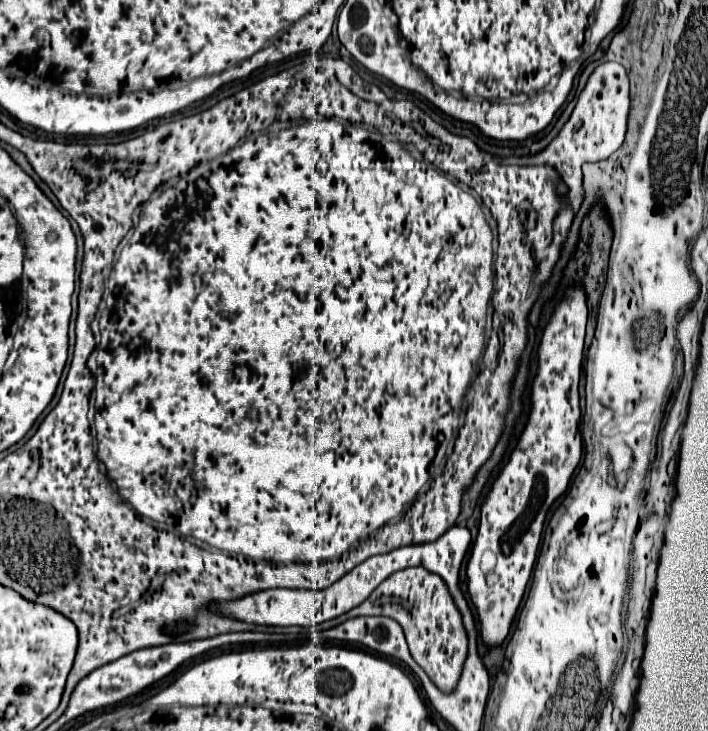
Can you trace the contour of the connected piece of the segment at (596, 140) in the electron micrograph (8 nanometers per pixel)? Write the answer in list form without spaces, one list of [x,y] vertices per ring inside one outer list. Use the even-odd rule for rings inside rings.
[[[604,62],[590,76],[570,120],[564,124],[560,134],[550,144],[564,146],[564,150],[568,150],[568,160],[580,162],[606,160],[624,142],[624,134],[628,128],[628,112],[630,112],[628,74],[618,62]]]

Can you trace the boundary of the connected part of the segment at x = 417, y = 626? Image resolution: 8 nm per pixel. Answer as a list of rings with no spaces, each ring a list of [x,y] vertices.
[[[422,566],[398,571],[386,578],[368,600],[364,600],[354,610],[342,614],[344,620],[356,616],[390,616],[398,620],[406,634],[412,658],[424,668],[424,672],[440,690],[454,690],[454,684],[458,684],[462,672],[462,662],[468,652],[468,638],[460,614],[440,576],[428,572]]]

